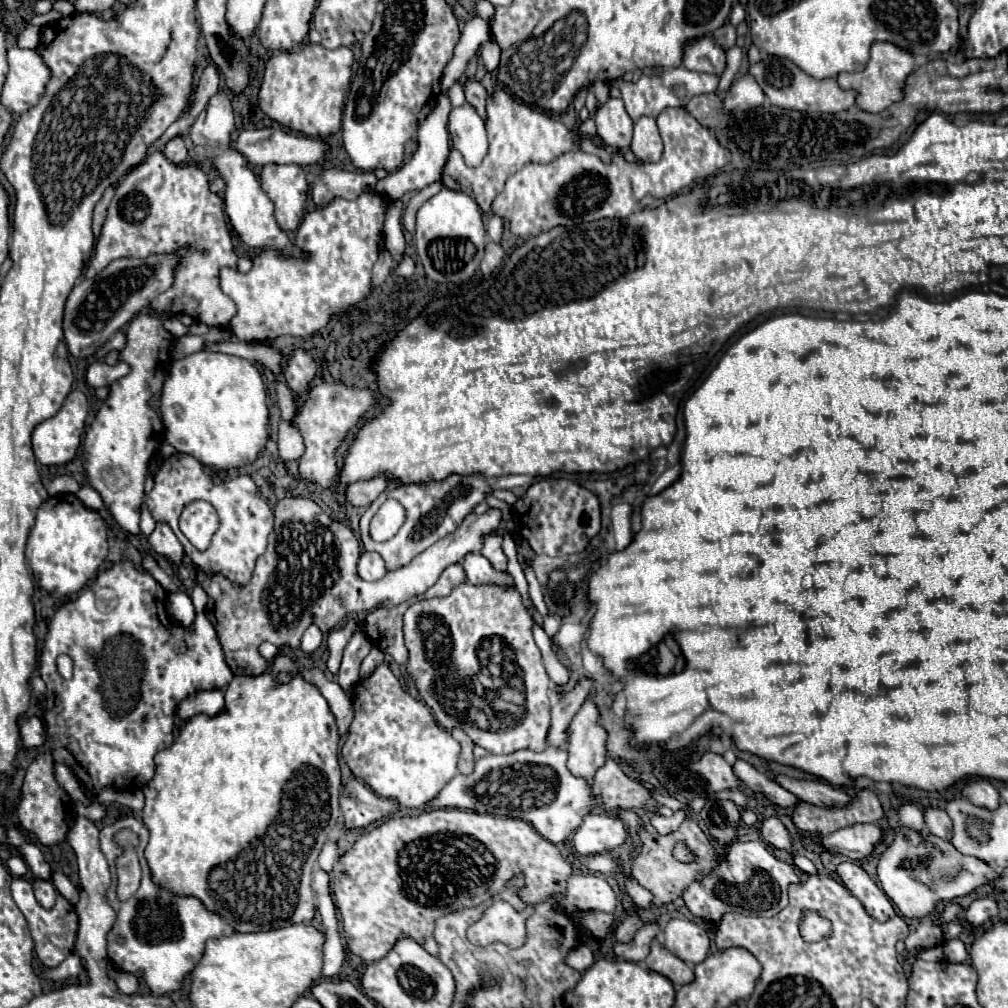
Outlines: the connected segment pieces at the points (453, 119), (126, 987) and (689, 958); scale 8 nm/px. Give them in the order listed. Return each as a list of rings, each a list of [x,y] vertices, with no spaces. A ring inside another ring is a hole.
[[[465,102],[449,114],[449,134],[453,146],[463,154],[467,166],[477,166],[487,154],[487,132],[477,110]]]
[[[121,972],[117,976],[117,988],[123,992],[123,994],[135,994],[137,992],[137,978],[133,974],[127,974],[127,972]]]
[[[673,918],[665,930],[665,948],[685,960],[687,964],[699,964],[709,954],[709,936],[703,926],[685,918]]]

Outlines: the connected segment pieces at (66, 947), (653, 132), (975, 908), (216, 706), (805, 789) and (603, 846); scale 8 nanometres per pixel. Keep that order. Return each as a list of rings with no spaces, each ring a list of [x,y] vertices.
[[[15,878],[13,884],[11,884],[13,900],[17,902],[17,906],[21,908],[21,912],[25,914],[25,918],[29,922],[29,932],[35,940],[35,950],[37,950],[41,964],[47,966],[47,968],[53,968],[59,962],[63,962],[65,956],[69,956],[73,952],[73,942],[75,942],[75,934],[77,934],[77,916],[75,916],[75,910],[71,908],[71,904],[65,898],[57,898],[57,904],[49,910],[43,908],[37,902],[37,898],[35,898],[35,894],[29,886],[31,884],[27,880]]]
[[[643,116],[641,120],[635,122],[631,150],[635,152],[637,158],[641,158],[645,162],[657,162],[661,158],[663,144],[661,144],[661,134],[657,132],[655,118]]]
[[[979,898],[975,900],[967,910],[965,910],[965,918],[971,926],[979,926],[983,922],[991,922],[999,918],[999,906],[993,898]]]
[[[199,690],[195,694],[189,694],[185,700],[181,700],[181,704],[177,706],[177,716],[181,720],[187,720],[199,712],[213,716],[221,712],[223,706],[225,706],[223,690]]]
[[[787,776],[775,778],[783,788],[793,792],[797,798],[809,804],[817,804],[819,808],[845,808],[849,800],[853,800],[849,794],[845,794],[839,788],[833,788],[819,780],[793,780]]]
[[[589,812],[583,824],[573,834],[573,848],[577,854],[605,854],[625,842],[625,828],[619,818]]]

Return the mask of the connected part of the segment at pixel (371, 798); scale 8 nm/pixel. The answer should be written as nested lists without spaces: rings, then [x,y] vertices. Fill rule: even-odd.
[[[349,780],[345,786],[341,786],[339,804],[341,804],[341,818],[347,828],[367,826],[367,824],[399,810],[399,806],[393,800],[375,796],[359,780]]]

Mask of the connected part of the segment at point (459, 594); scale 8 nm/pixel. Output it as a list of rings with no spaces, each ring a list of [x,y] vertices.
[[[465,582],[453,588],[449,596],[411,604],[403,616],[403,622],[405,646],[409,650],[407,674],[415,682],[425,704],[433,710],[439,726],[445,730],[465,730],[477,746],[491,754],[511,754],[523,748],[539,752],[547,748],[549,676],[543,668],[541,652],[533,640],[533,620],[527,614],[515,586],[477,586]]]

